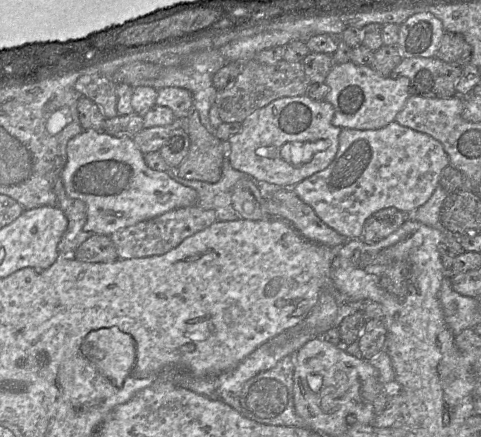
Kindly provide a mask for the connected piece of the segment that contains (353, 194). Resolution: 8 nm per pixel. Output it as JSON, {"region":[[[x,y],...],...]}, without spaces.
{"region":[[[391,122],[383,128],[375,130],[356,130],[356,129],[342,129],[339,135],[339,147],[334,160],[324,170],[315,173],[298,183],[294,188],[296,195],[311,206],[318,217],[330,228],[344,236],[347,240],[359,239],[362,236],[363,224],[365,220],[373,215],[375,212],[385,208],[396,208],[405,213],[411,213],[417,208],[425,204],[435,189],[439,185],[440,176],[445,167],[449,165],[449,158],[444,150],[443,145],[430,135],[415,131],[409,127],[399,125],[397,122]]]}

